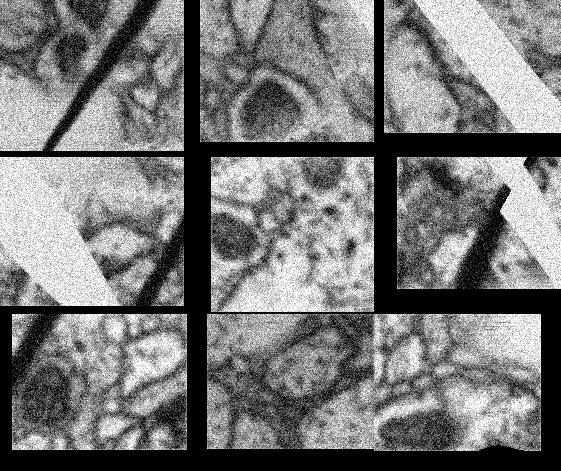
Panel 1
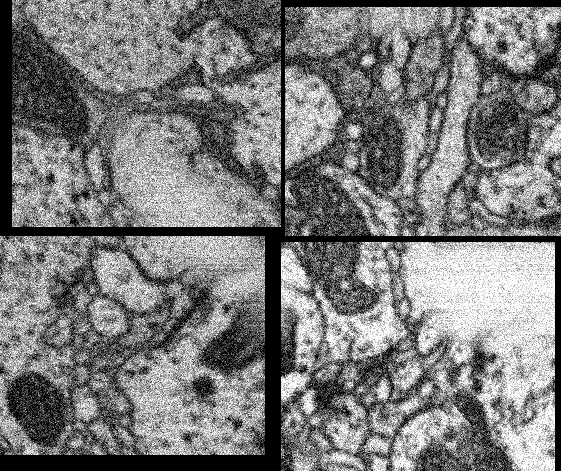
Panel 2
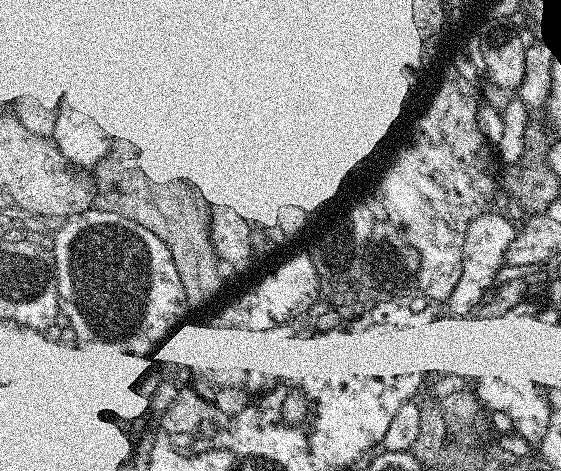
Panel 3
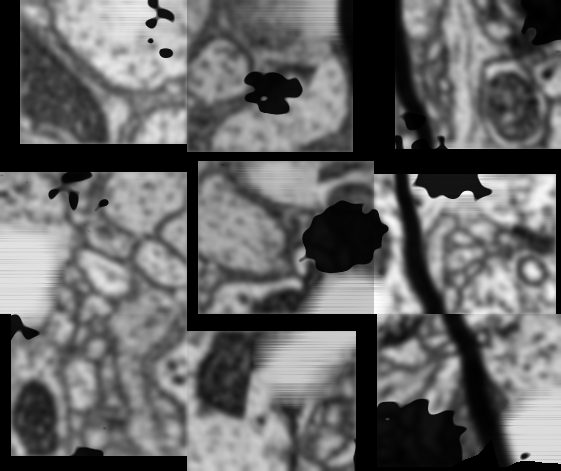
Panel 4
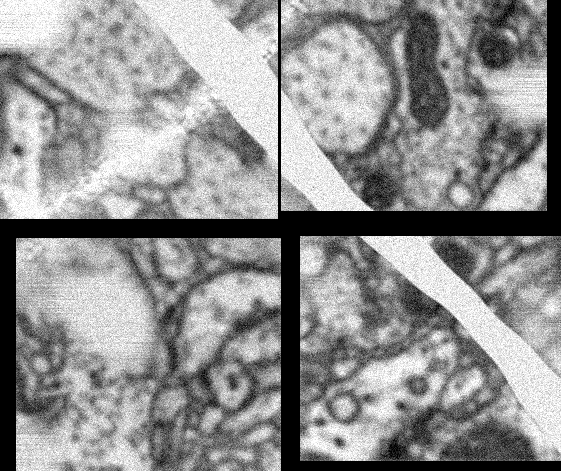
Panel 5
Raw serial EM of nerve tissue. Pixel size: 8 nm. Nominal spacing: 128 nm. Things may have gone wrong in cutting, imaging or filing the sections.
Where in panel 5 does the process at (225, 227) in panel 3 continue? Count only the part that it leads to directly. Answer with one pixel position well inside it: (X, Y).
(177, 261)

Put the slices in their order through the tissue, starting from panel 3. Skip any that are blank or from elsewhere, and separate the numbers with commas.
3, 1, 5, 4, 2

